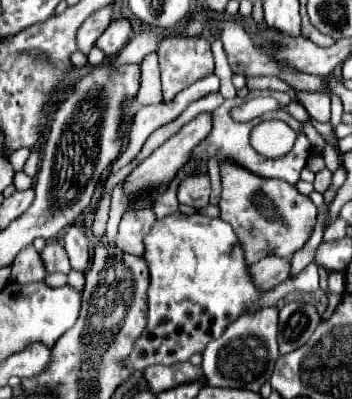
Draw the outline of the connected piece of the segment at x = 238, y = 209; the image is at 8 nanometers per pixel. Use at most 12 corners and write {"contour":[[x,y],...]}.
{"contour":[[223,160],[219,218],[247,264],[291,258],[317,210],[283,180]]}

